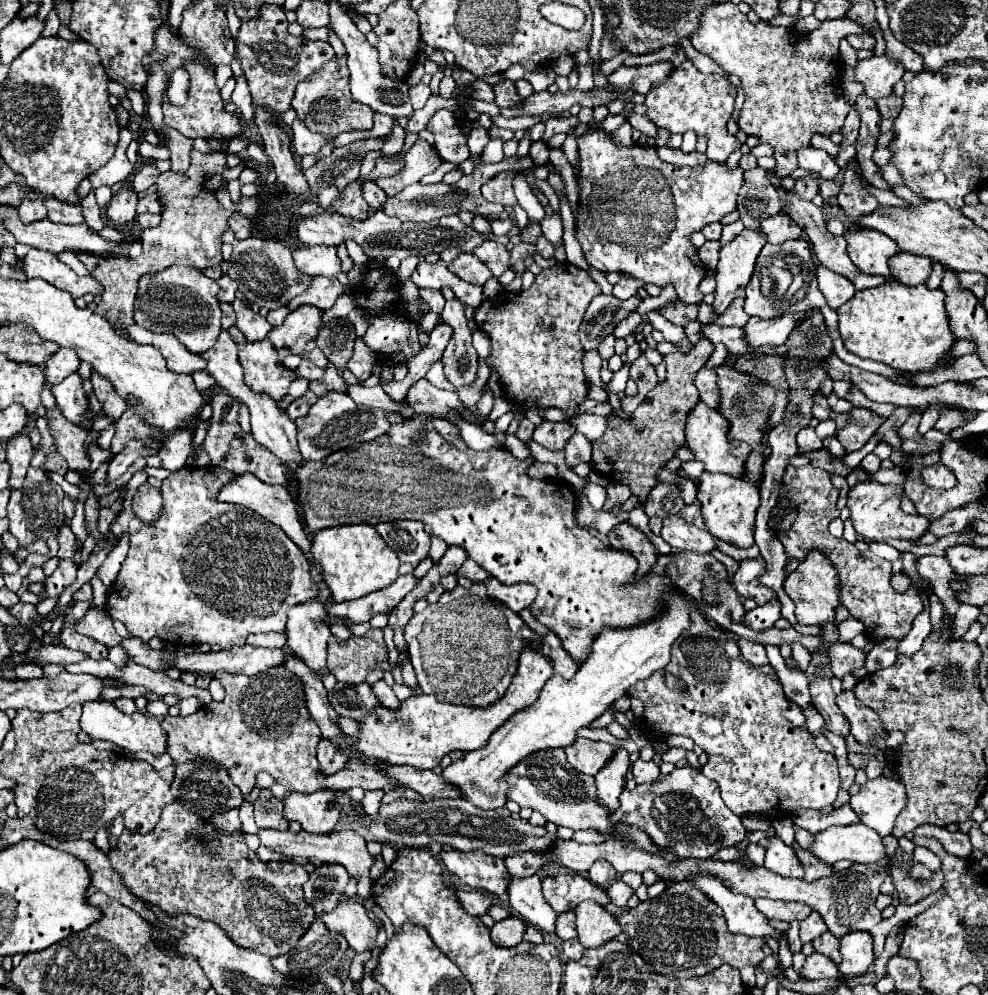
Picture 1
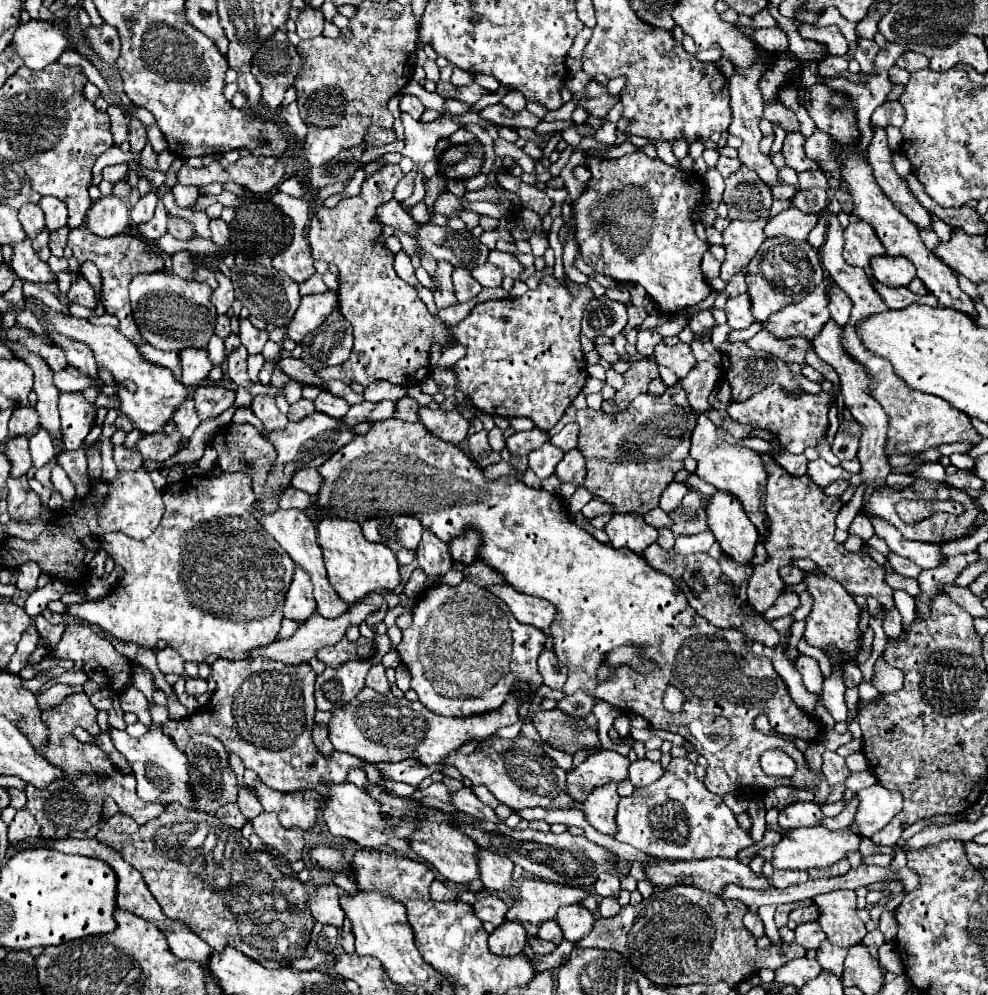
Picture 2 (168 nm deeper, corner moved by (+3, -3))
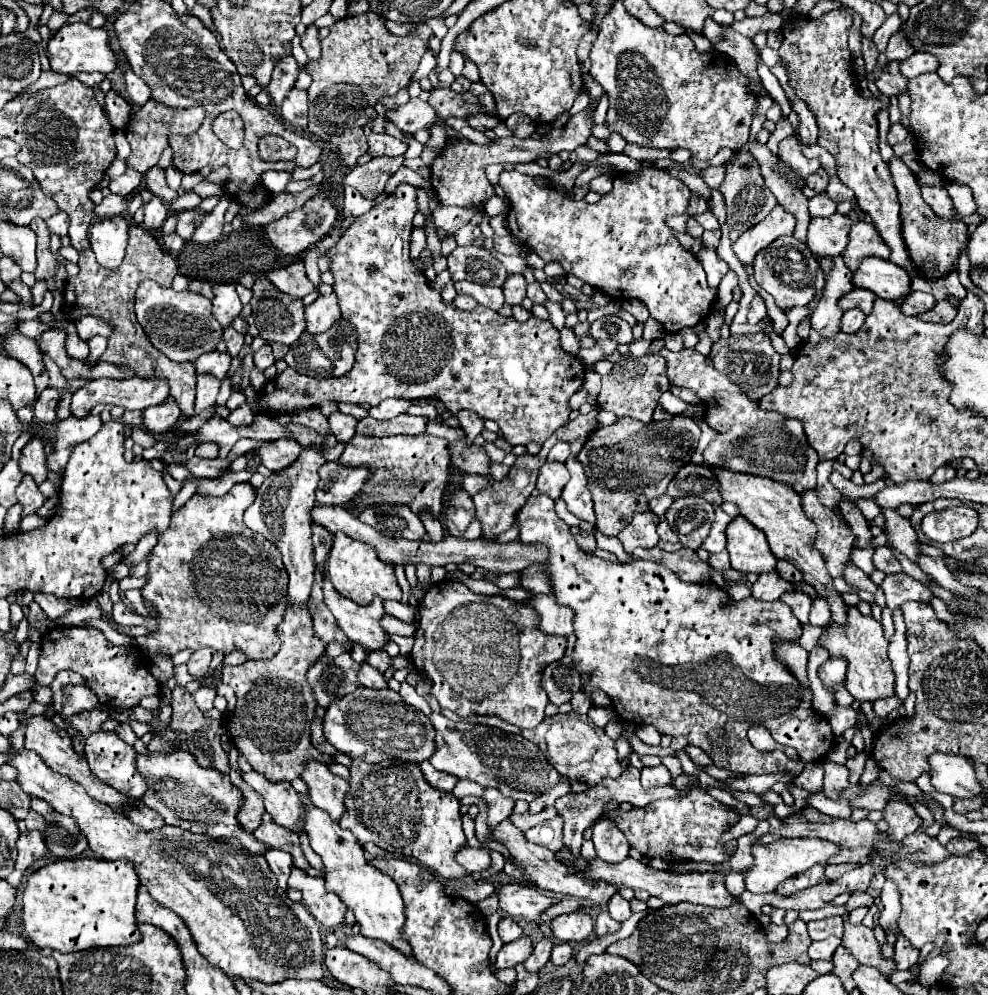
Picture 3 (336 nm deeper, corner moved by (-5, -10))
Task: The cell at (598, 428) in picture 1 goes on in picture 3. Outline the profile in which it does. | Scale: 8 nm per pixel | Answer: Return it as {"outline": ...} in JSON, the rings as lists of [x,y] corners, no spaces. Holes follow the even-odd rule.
{"outline":[[[556,443],[550,449],[550,453],[548,453],[548,461],[560,461],[560,463],[564,463],[568,459],[568,455],[570,455],[568,443]]]}

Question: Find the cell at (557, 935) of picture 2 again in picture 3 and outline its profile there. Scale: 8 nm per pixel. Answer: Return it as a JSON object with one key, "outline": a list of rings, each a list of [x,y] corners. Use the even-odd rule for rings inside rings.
{"outline":[[[542,939],[542,941],[534,947],[532,955],[522,963],[522,965],[526,967],[526,971],[528,971],[528,973],[538,973],[538,971],[550,961],[550,951],[552,951],[552,947],[554,947],[554,943],[552,943],[550,939]]]}

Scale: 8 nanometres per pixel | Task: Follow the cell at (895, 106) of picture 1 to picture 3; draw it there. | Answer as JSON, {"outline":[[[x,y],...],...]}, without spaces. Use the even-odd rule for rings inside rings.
{"outline":[[[896,123],[896,125],[890,127],[890,133],[888,133],[888,145],[894,147],[894,145],[902,143],[906,137],[908,137],[908,131],[906,131],[900,123]]]}

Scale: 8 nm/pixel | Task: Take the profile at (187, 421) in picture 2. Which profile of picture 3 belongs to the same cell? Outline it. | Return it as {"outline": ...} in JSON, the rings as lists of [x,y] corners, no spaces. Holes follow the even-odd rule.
{"outline":[[[200,373],[196,377],[196,413],[212,407],[220,389],[220,379],[214,379],[210,373]]]}

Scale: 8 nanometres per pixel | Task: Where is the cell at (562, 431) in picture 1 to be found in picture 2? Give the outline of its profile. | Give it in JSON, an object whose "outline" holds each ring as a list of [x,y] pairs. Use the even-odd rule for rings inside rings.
{"outline":[[[544,442],[540,448],[536,448],[528,454],[528,464],[536,472],[538,478],[546,478],[554,472],[554,468],[562,460],[562,456],[564,456],[562,448],[554,446],[552,442]]]}

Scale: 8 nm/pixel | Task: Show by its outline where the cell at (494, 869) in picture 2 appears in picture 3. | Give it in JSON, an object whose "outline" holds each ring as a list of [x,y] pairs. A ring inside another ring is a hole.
{"outline":[[[462,847],[456,853],[456,863],[460,863],[468,873],[480,873],[490,867],[490,851],[486,847]]]}

